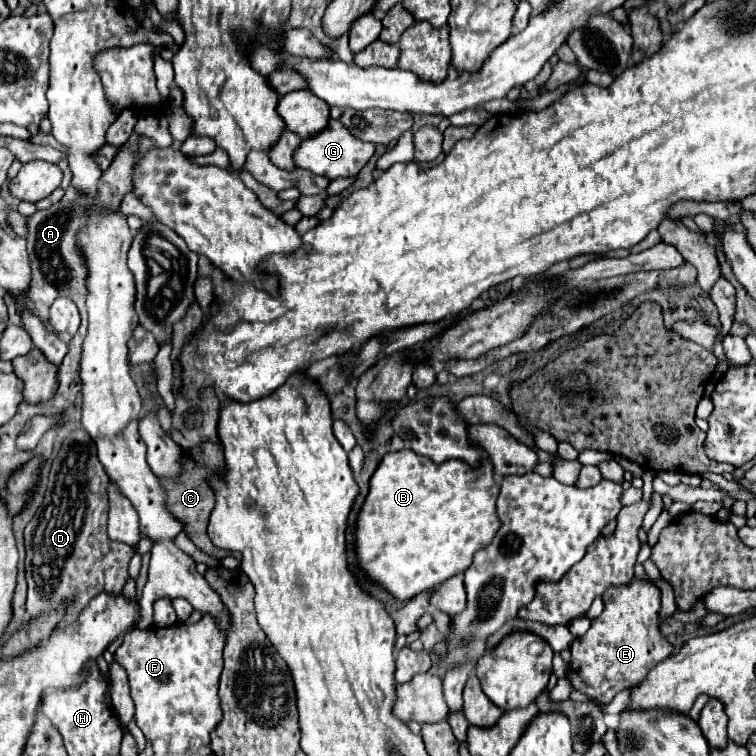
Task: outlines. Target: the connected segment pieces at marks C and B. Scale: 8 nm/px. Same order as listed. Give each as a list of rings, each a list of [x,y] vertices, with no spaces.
[[[203,442],[197,448],[183,450],[183,456],[181,456],[183,468],[181,468],[181,474],[177,478],[159,478],[159,482],[161,482],[161,486],[165,488],[165,494],[167,494],[167,502],[165,504],[167,504],[169,512],[173,512],[173,516],[181,520],[183,530],[187,532],[187,536],[191,538],[191,542],[201,552],[205,552],[205,554],[209,554],[209,556],[213,556],[217,560],[233,556],[233,552],[221,550],[221,548],[213,546],[213,542],[207,536],[209,514],[211,514],[211,508],[215,506],[215,496],[213,496],[211,486],[207,484],[207,476],[209,476],[209,472],[217,470],[217,466],[221,466],[221,462],[223,462],[221,446],[213,444],[213,442]]]
[[[399,450],[387,454],[369,480],[369,494],[361,506],[355,524],[355,554],[357,566],[365,578],[387,590],[393,598],[405,602],[421,592],[431,592],[455,574],[469,568],[477,550],[485,548],[501,522],[495,512],[499,484],[493,480],[493,464],[485,460],[481,468],[471,468],[461,460],[435,464],[429,458],[417,456],[413,450]]]

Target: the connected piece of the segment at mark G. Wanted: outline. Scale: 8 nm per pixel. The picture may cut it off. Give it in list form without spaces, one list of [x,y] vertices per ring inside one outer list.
[[[329,120],[329,126],[323,132],[301,142],[293,160],[299,168],[305,168],[305,170],[311,170],[313,174],[335,180],[339,176],[357,176],[361,172],[361,168],[369,162],[373,152],[375,152],[373,144],[357,140],[349,130],[343,128],[343,124],[339,120]]]

